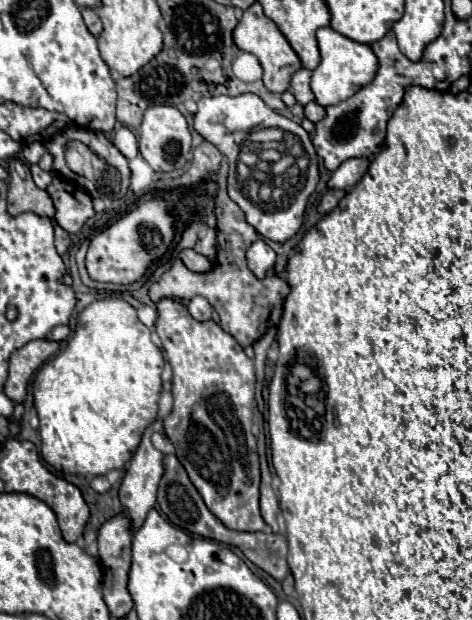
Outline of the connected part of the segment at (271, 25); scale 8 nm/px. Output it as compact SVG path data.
M255 2L253 6L249 6L249 8L243 12L239 24L237 24L235 30L233 30L233 42L237 44L237 48L241 48L241 50L251 52L251 54L257 56L257 60L261 62L261 66L263 66L263 70L265 70L265 72L263 72L263 84L265 84L271 92L277 92L277 94L285 92L285 90L289 88L291 76L301 68L301 62L299 62L295 50L289 46L289 42L285 40L285 36L283 36L281 30L277 28L277 24L275 24L271 18L267 18L267 16L263 14L263 8L261 8L259 2Z

